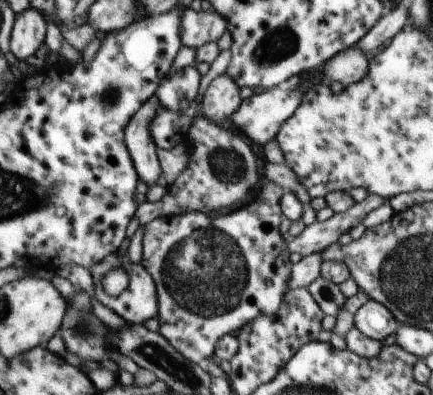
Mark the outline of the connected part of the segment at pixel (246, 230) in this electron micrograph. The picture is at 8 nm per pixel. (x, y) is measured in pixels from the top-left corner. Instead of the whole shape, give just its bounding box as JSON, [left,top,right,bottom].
[141,179,294,364]

